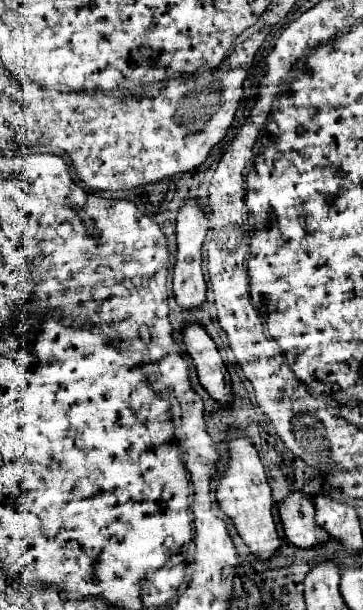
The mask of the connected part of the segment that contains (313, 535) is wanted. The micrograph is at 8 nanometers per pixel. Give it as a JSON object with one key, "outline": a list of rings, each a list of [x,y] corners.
{"outline":[[[291,493],[281,505],[281,523],[287,539],[299,549],[313,549],[329,541],[329,533],[315,523],[315,507],[309,497]]]}

